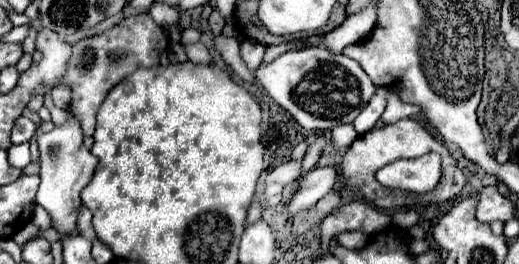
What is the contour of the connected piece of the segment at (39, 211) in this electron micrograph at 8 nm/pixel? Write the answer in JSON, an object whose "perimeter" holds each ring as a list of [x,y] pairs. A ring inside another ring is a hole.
{"perimeter":[[[35,203],[33,206],[33,214],[31,221],[36,226],[42,229],[48,229],[51,227],[50,216],[48,215],[47,211],[45,211],[45,209],[37,203]]]}

